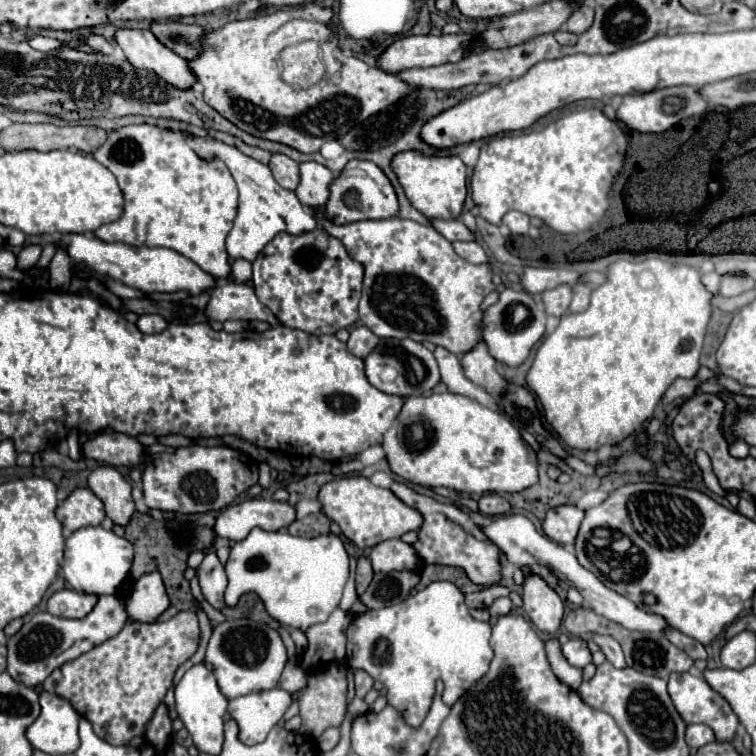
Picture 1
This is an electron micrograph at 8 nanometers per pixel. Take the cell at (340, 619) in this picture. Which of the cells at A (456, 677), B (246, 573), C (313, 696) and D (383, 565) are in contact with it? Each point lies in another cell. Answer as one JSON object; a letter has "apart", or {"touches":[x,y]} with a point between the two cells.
{"A":{"touches":[346,638]},"B":{"touches":[322,621]},"C":{"touches":[326,665]},"D":"apart"}

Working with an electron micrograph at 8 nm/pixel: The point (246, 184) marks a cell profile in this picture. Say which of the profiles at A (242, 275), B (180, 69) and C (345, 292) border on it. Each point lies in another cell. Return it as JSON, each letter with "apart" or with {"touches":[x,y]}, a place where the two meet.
{"A":{"touches":[244,259]},"B":"apart","C":{"touches":[280,233]}}

